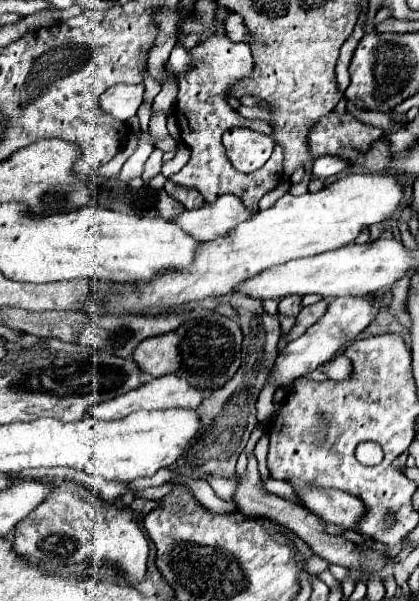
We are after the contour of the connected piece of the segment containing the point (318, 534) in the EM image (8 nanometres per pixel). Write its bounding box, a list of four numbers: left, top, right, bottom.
[236,426,386,576]

